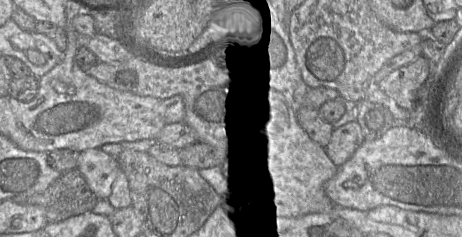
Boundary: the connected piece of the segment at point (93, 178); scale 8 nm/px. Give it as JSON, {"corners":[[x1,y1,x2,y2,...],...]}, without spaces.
{"corners":[[100,148,87,149,80,152,77,169,98,199,108,199,120,170,118,158]]}

